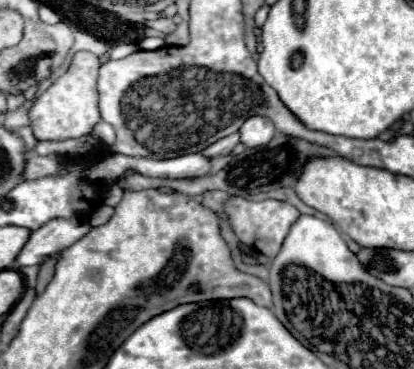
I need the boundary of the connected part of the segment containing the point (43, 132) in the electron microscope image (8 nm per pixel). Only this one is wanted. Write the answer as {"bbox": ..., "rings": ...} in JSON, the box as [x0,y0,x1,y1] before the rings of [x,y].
{"bbox":[29,51,101,141],"rings":[[[87,51],[75,53],[69,71],[61,75],[49,89],[45,89],[29,109],[31,129],[37,141],[65,141],[65,139],[81,139],[89,135],[95,123],[101,119],[97,107],[97,73],[99,73],[99,57]]]}

